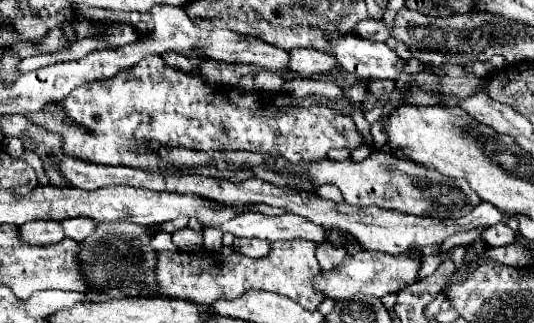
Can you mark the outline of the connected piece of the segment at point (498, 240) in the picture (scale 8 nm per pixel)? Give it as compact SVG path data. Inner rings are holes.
M506 223L492 225L482 233L482 241L488 241L488 245L492 245L492 247L512 245L512 243L516 243L516 237L518 237L518 233L512 231Z

